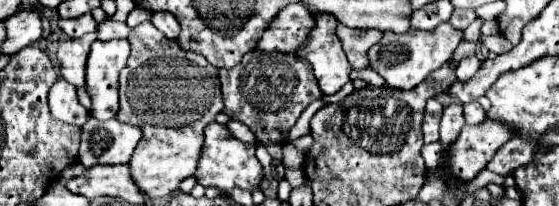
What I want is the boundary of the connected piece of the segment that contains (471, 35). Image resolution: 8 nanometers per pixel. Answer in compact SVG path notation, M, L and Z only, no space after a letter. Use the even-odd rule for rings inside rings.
M476 17L476 19L468 25L468 29L464 31L464 41L478 43L478 41L480 41L480 27L482 27L482 23L484 23L484 19L482 19L482 17Z

